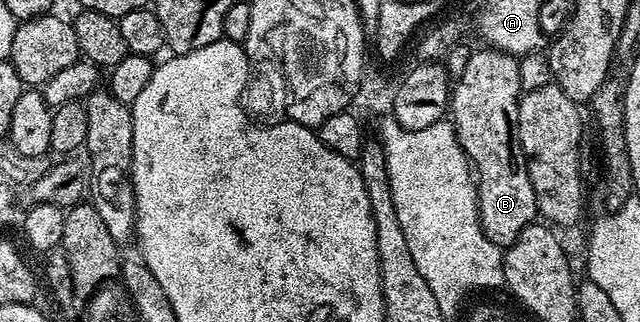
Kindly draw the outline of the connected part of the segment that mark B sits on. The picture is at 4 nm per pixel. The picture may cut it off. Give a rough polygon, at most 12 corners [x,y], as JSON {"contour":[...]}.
{"contour":[[474,49],[451,125],[487,240],[538,217],[517,135],[519,64]]}

